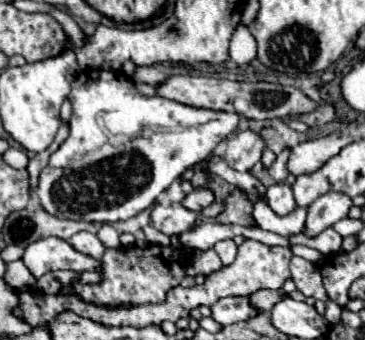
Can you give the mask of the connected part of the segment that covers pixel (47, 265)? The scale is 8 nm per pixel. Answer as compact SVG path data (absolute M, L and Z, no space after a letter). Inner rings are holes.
M42 238L40 242L32 242L32 246L24 250L22 260L36 278L52 270L100 270L100 260L78 252L62 238Z

